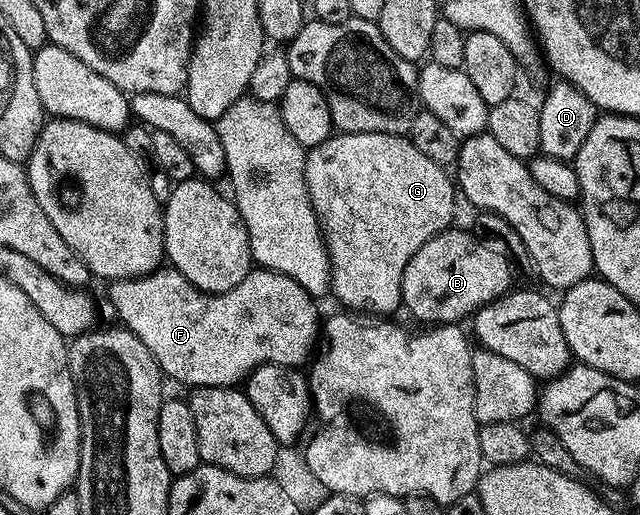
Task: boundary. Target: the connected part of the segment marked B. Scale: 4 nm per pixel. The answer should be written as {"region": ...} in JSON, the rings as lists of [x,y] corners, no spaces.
{"region":[[[449,228],[443,230],[438,236],[426,240],[418,252],[406,264],[406,272],[402,272],[402,292],[400,301],[403,309],[409,310],[420,324],[456,324],[469,316],[475,315],[476,311],[487,302],[507,294],[514,282],[514,275],[508,266],[508,261],[494,248],[490,248],[485,242],[480,241],[475,233],[464,230]]]}

